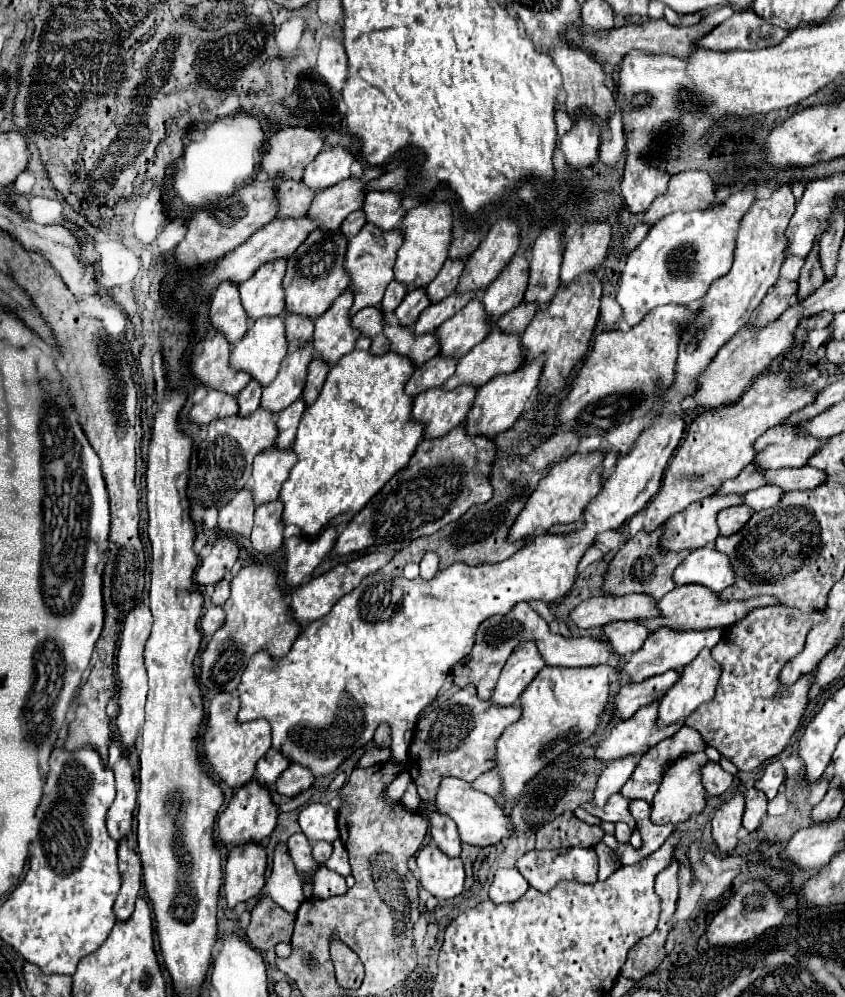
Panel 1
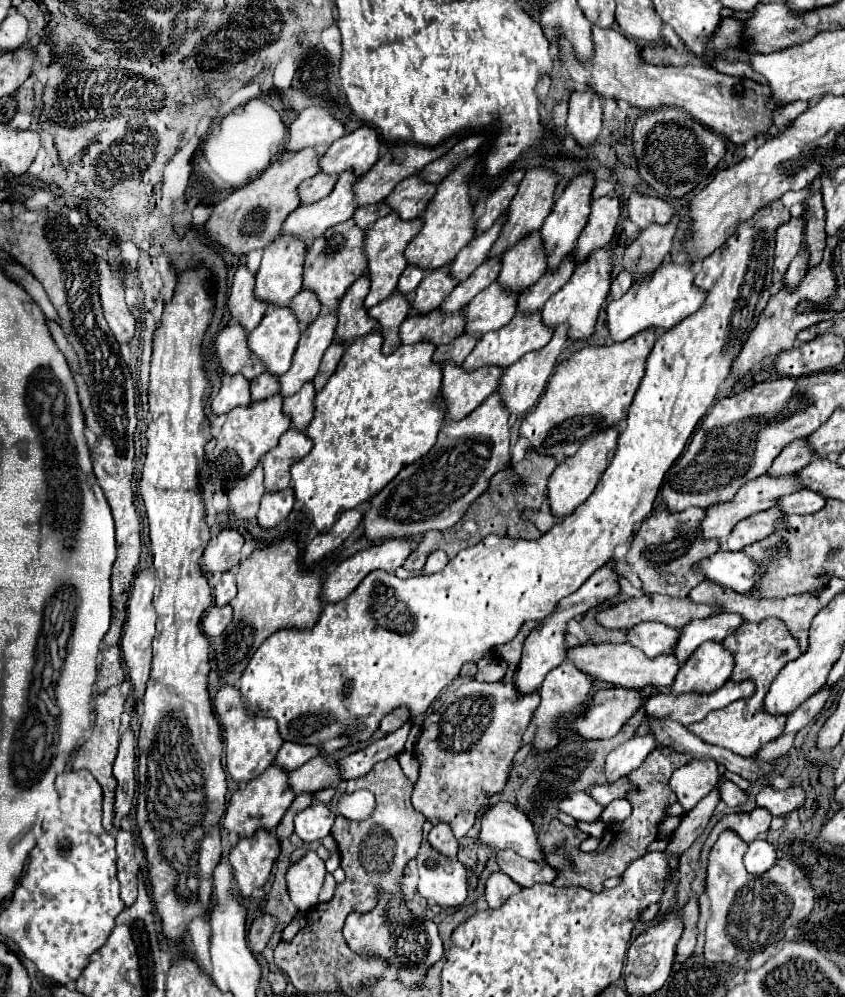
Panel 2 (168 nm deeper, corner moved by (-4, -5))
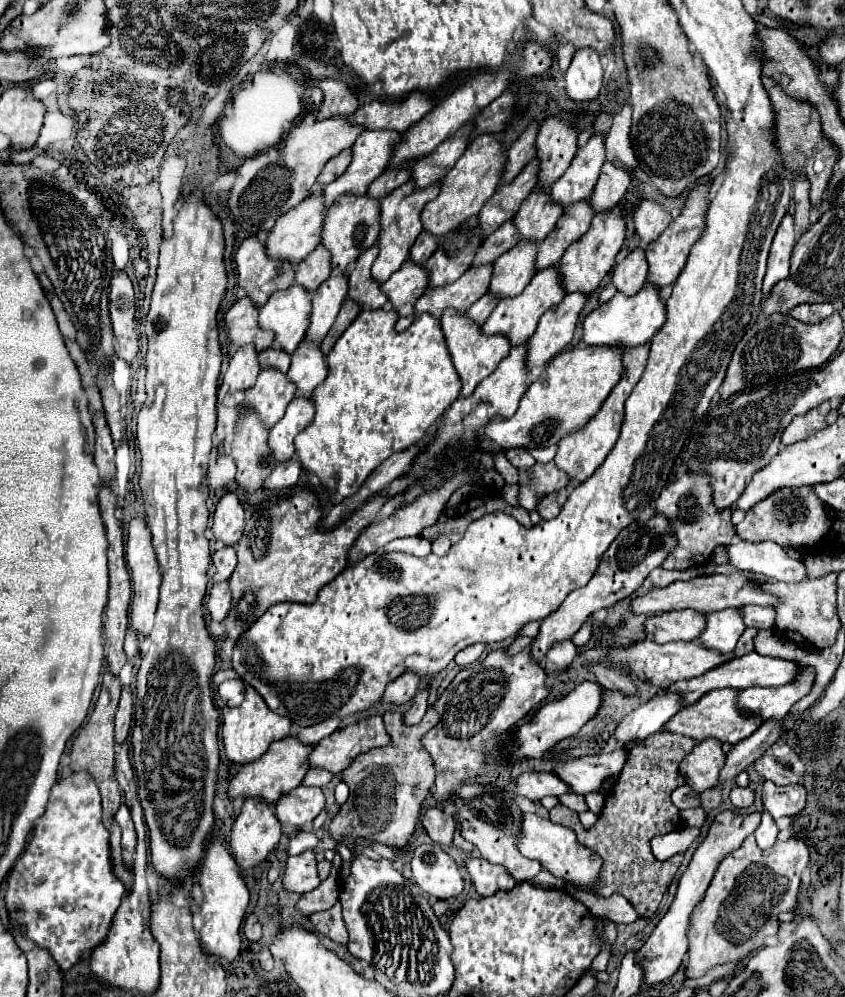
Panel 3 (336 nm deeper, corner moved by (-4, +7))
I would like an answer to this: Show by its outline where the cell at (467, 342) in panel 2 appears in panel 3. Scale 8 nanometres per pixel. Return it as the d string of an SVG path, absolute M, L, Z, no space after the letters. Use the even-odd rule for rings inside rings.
M485 295L485 297L481 297L465 315L467 315L467 319L471 321L471 323L477 323L479 327L487 321L487 315L495 309L495 305L497 305L497 297L493 297L493 295Z

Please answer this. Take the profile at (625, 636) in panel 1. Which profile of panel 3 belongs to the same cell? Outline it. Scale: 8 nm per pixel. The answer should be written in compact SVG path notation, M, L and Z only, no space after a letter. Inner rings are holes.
M669 611L659 615L649 615L645 619L645 633L657 643L669 641L693 641L705 629L705 615L699 611Z

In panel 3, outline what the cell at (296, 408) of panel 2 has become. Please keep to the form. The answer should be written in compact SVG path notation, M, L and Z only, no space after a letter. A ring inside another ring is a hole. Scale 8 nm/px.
M303 341L291 355L291 369L287 373L287 379L297 385L297 395L309 399L315 387L321 385L325 377L327 377L327 365L319 345L305 347Z

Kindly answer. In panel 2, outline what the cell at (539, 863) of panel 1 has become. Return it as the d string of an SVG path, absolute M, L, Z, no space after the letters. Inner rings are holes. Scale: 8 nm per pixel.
M497 851L495 853L499 871L509 875L521 887L531 887L535 883L551 883L555 879L555 869L547 863L535 863L529 859L521 859L513 851Z

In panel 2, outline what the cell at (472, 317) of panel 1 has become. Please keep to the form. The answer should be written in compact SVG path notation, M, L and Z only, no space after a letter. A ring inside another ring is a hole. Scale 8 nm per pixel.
M497 281L477 293L477 299L465 307L467 327L465 331L483 335L485 331L495 331L507 325L517 313L517 295L505 295Z

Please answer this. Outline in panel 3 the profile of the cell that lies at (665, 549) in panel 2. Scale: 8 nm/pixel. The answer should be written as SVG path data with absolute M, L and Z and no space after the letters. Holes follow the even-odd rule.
M683 473L673 483L669 483L659 499L655 501L655 515L663 515L669 521L669 531L677 537L677 547L665 557L661 569L677 569L685 571L695 567L697 563L703 565L717 545L729 545L735 541L735 527L731 523L729 509L717 509L711 501L711 487L705 475L689 475Z

